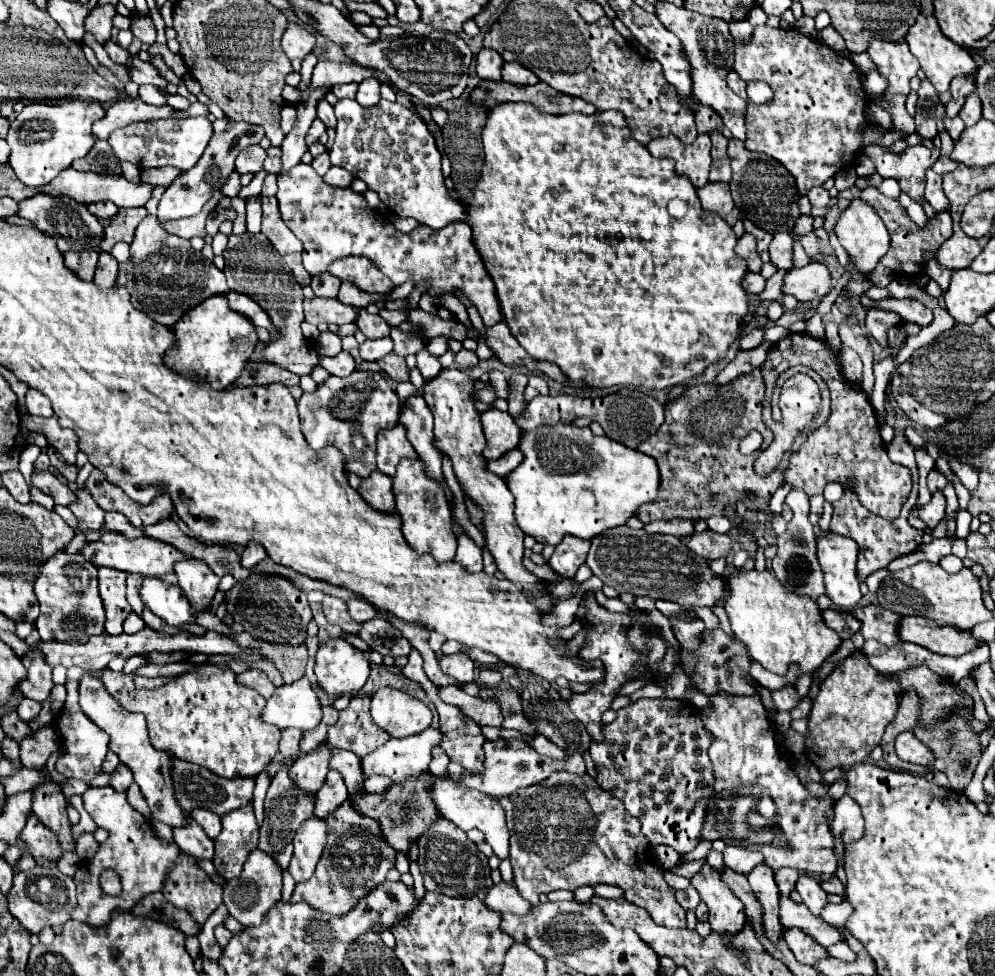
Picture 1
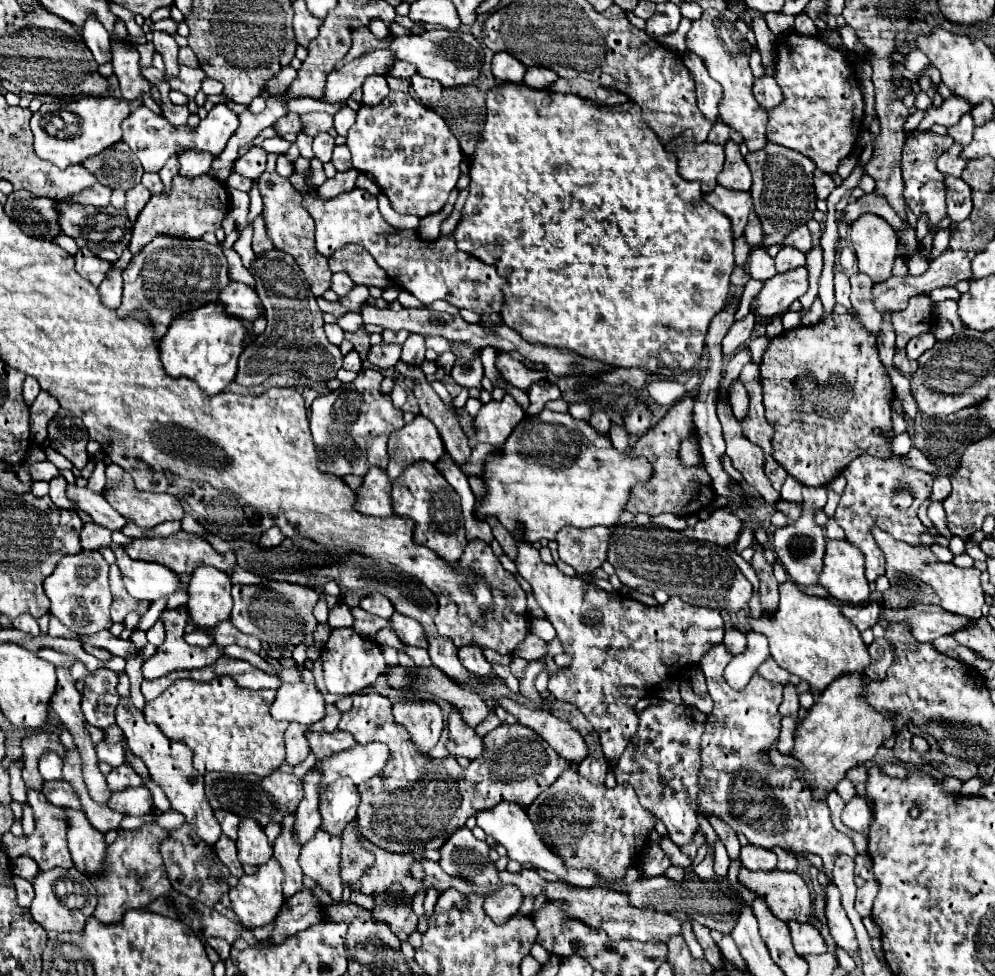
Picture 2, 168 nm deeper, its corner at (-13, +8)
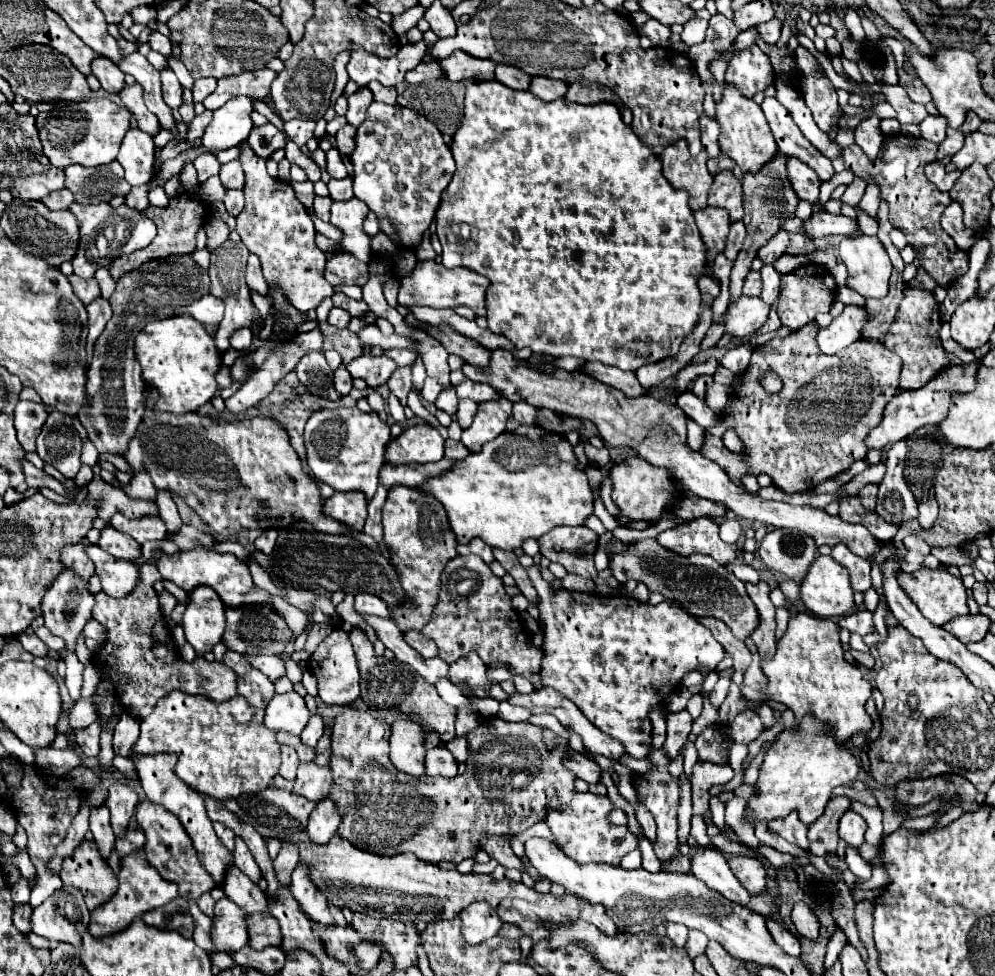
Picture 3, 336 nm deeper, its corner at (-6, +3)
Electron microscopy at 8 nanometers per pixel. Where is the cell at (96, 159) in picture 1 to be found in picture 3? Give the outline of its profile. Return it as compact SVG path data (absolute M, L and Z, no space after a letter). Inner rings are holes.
M117 161L99 167L69 165L65 175L65 187L75 195L77 203L109 203L115 195L127 195L131 191Z

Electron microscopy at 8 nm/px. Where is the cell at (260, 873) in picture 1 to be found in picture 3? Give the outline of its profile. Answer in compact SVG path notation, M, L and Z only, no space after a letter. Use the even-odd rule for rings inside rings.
M229 897L219 899L215 905L211 935L217 945L217 951L241 949L243 945L247 945L249 931L247 931L247 913L243 911L243 907L239 907Z

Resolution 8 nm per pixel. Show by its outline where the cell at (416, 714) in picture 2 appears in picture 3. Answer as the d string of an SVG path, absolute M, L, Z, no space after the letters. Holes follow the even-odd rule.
M401 719L391 725L391 761L397 769L403 773L409 773L413 777L421 777L425 773L425 731L419 723Z

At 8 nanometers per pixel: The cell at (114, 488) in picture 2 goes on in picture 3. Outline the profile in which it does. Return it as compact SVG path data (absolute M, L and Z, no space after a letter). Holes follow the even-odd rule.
M115 513L111 517L111 525L115 529L121 529L121 533L129 533L135 541L155 541L167 537L167 527L161 517L141 517L141 519L129 519L123 513Z

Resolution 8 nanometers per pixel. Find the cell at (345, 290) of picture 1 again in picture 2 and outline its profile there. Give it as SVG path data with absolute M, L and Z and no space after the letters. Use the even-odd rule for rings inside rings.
M354 286L346 296L340 298L340 304L344 308L348 308L348 310L358 310L368 296L370 294L368 294L368 288L366 286Z

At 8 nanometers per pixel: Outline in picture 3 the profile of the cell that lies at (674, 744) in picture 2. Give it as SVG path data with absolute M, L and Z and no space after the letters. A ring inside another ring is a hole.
M651 747L649 755L645 757L651 761L651 769L647 773L631 773L631 785L635 787L637 795L639 795L639 803L651 811L655 823L657 823L657 843L655 843L655 853L657 857L669 859L675 849L677 849L677 807L679 807L679 799L681 799L681 781L677 777L673 777L669 773L669 757L667 753L661 749Z

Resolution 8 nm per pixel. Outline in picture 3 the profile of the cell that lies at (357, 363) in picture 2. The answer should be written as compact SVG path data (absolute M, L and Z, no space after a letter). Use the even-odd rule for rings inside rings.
M339 365L337 371L333 371L333 385L339 395L349 395L353 385L351 385L351 373L347 371L345 365Z

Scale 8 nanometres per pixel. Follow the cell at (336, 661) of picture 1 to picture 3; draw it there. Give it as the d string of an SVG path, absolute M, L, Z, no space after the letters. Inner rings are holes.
M335 627L331 631L331 635L319 643L315 653L309 657L309 669L317 677L319 697L323 703L327 703L327 705L349 705L359 697L359 693L361 693L359 691L359 683L361 683L359 665L357 665L357 657L355 657L353 645L349 641L349 635L343 629Z

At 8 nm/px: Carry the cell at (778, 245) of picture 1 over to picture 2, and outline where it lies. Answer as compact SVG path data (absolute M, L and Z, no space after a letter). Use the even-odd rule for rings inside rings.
M786 246L778 252L778 256L774 258L774 264L776 264L776 272L786 272L788 268L800 268L806 264L806 254Z

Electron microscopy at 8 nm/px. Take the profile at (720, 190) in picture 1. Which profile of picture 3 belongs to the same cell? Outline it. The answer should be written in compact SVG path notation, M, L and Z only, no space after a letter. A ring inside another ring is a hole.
M705 207L695 211L693 215L705 245L709 245L709 265L713 265L715 255L723 253L727 245L727 235L731 227L729 211L721 207Z

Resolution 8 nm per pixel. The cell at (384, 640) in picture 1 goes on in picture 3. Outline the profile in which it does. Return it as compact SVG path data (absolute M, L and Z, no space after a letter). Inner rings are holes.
M409 631L409 633L403 633L403 639L407 645L411 645L415 651L419 651L425 659L431 659L437 655L437 647L433 645L433 641L429 637L425 637L423 633L419 631Z

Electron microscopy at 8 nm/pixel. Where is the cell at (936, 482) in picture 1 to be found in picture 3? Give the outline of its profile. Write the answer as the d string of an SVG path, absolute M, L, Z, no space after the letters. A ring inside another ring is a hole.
M935 497L923 499L919 503L919 525L923 529L929 529L933 525L935 517L937 517L937 501L935 501Z

